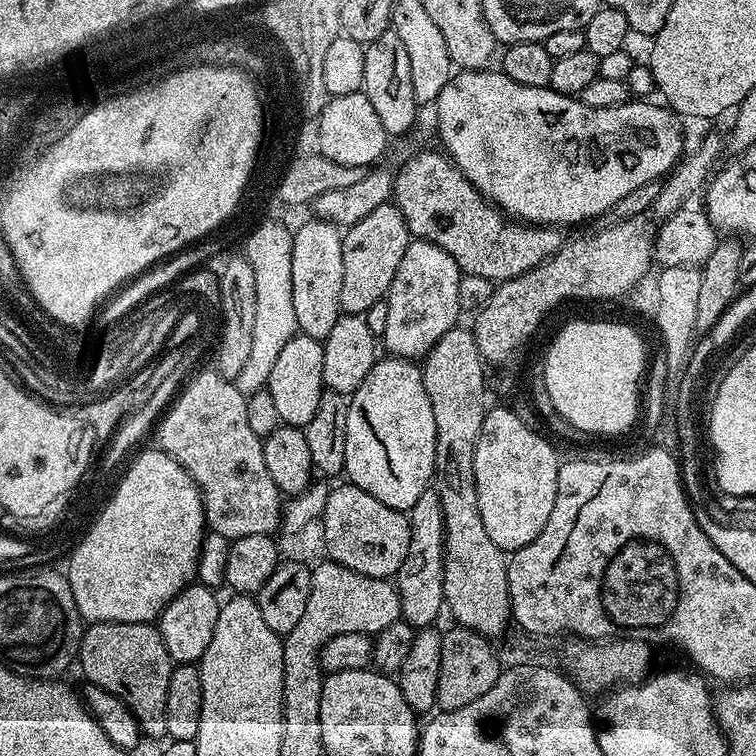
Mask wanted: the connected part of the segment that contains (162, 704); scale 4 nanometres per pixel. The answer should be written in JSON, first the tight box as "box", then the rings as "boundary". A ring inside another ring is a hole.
{"box":[78,622,174,737],"boundary":[[[102,622],[101,624],[88,624],[80,637],[80,650],[78,653],[78,668],[84,671],[84,680],[89,684],[98,686],[102,690],[110,690],[134,714],[140,723],[140,731],[145,737],[168,736],[166,730],[166,690],[170,690],[170,674],[174,662],[166,650],[166,642],[162,642],[162,634],[155,623],[142,622]]]}

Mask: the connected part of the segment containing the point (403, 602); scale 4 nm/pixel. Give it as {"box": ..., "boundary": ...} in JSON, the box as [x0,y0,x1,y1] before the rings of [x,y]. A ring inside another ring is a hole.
{"box":[395,486,445,630],"boundary":[[[430,486],[414,502],[410,509],[412,533],[410,550],[406,562],[396,571],[395,579],[400,589],[400,615],[407,624],[419,630],[435,625],[440,612],[445,611],[444,603],[444,519],[442,506],[435,487]]]}

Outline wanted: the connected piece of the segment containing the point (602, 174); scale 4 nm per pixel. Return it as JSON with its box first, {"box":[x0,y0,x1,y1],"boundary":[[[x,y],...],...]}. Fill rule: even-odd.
{"box":[434,70,684,226],"boundary":[[[460,70],[442,86],[442,94],[438,94],[434,111],[436,111],[436,128],[440,131],[443,151],[449,160],[462,170],[464,177],[492,204],[496,205],[505,216],[523,222],[529,226],[565,226],[564,224],[584,224],[587,220],[595,221],[603,212],[610,210],[614,202],[626,198],[630,190],[638,190],[638,186],[646,186],[646,182],[667,177],[681,159],[684,148],[684,132],[680,129],[681,117],[663,103],[648,104],[647,99],[632,98],[627,104],[615,104],[609,108],[586,106],[575,96],[564,96],[549,86],[535,88],[522,86],[514,82],[502,70]]]}

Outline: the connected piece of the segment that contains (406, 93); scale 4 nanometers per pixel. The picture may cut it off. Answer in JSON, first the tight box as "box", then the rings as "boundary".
{"box":[362,31,418,138],"boundary":[[[387,31],[382,38],[374,38],[364,49],[366,67],[362,70],[362,89],[366,98],[370,98],[370,106],[378,113],[378,119],[388,132],[389,137],[396,138],[412,128],[416,120],[418,105],[414,98],[414,78],[410,78],[410,58],[406,55],[406,45],[394,31]]]}

